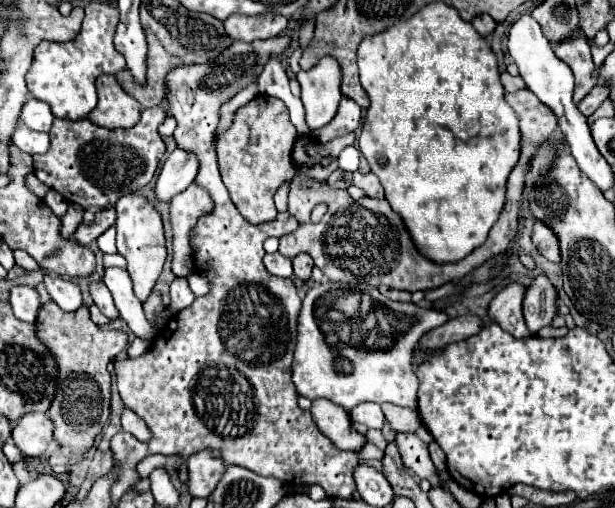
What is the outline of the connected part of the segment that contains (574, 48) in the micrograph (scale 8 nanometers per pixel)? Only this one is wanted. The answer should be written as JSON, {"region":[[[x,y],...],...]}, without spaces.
{"region":[[[577,27],[573,31],[573,35],[569,35],[567,39],[561,39],[557,43],[553,43],[553,51],[557,53],[559,59],[563,59],[571,71],[575,73],[575,93],[573,93],[573,103],[577,105],[595,85],[595,65],[591,61],[591,49],[587,43],[585,33],[581,31],[581,27]]]}

